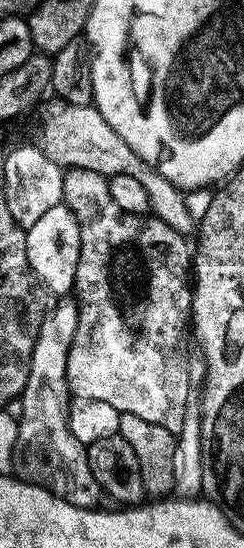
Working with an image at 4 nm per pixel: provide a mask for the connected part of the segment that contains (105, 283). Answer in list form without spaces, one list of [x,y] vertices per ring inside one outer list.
[[[68,168],[63,174],[63,198],[79,223],[81,230],[81,258],[77,262],[74,295],[77,297],[79,317],[77,330],[73,334],[73,342],[67,359],[67,386],[70,395],[76,400],[81,398],[97,398],[97,402],[109,402],[121,414],[137,414],[137,418],[145,418],[145,422],[157,422],[157,426],[165,426],[167,432],[179,433],[181,422],[185,422],[185,410],[188,400],[193,396],[191,383],[191,360],[187,356],[187,328],[192,327],[193,313],[191,311],[191,297],[193,295],[193,248],[187,245],[188,239],[171,229],[165,222],[152,214],[138,216],[132,212],[121,210],[117,202],[113,202],[113,194],[109,194],[108,177],[97,174],[93,170]]]

